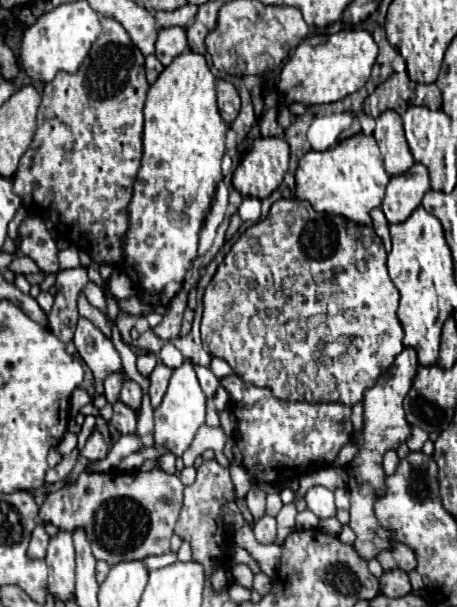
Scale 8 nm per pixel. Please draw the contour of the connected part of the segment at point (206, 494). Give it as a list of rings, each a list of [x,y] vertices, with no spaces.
[[[216,459],[202,461],[202,465],[196,471],[198,471],[196,481],[184,489],[184,505],[182,505],[178,523],[174,527],[174,533],[180,535],[182,539],[190,541],[192,559],[200,561],[206,567],[206,579],[208,579],[208,575],[212,573],[212,569],[216,565],[224,565],[226,563],[226,561],[218,561],[220,545],[224,545],[226,535],[228,535],[228,527],[222,521],[220,507],[226,501],[232,501],[236,493],[234,493],[234,485],[232,485],[228,469],[222,467]]]

